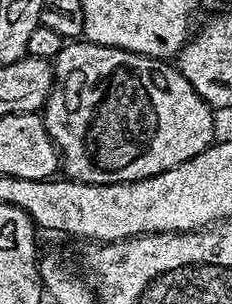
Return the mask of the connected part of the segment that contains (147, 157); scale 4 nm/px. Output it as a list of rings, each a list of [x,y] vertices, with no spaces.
[[[70,40],[63,45],[62,51],[52,59],[54,68],[54,87],[50,89],[50,95],[46,101],[40,117],[46,125],[48,136],[54,141],[54,149],[60,155],[60,166],[65,177],[72,182],[83,182],[93,186],[107,186],[108,184],[120,184],[121,182],[139,182],[145,178],[156,176],[165,170],[176,168],[188,160],[195,158],[200,152],[204,152],[215,141],[214,117],[215,111],[206,101],[194,91],[192,84],[184,80],[184,76],[178,71],[177,65],[160,58],[146,58],[143,54],[133,54],[120,48],[101,46],[95,42],[85,40]]]

